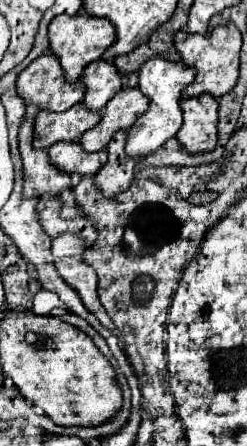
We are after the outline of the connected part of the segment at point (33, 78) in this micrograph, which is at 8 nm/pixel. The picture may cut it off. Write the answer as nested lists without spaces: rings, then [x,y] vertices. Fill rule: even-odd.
[[[44,52],[28,68],[24,68],[16,86],[20,90],[20,96],[24,96],[26,102],[34,102],[40,110],[50,110],[50,112],[64,112],[74,104],[82,102],[84,90],[86,90],[82,82],[76,82],[76,84],[66,82],[64,70],[52,52]]]

